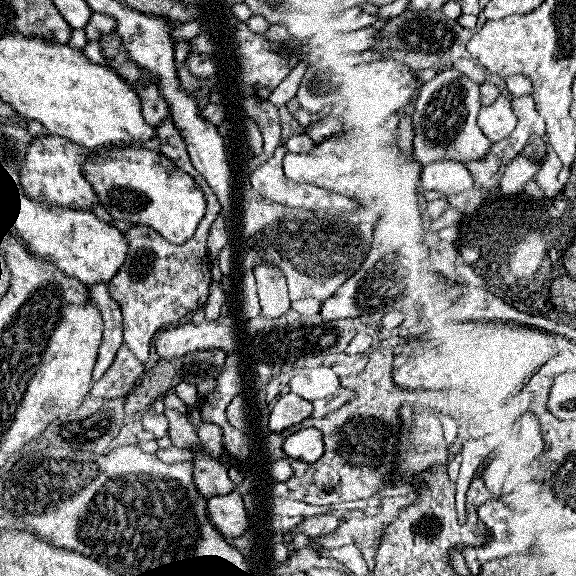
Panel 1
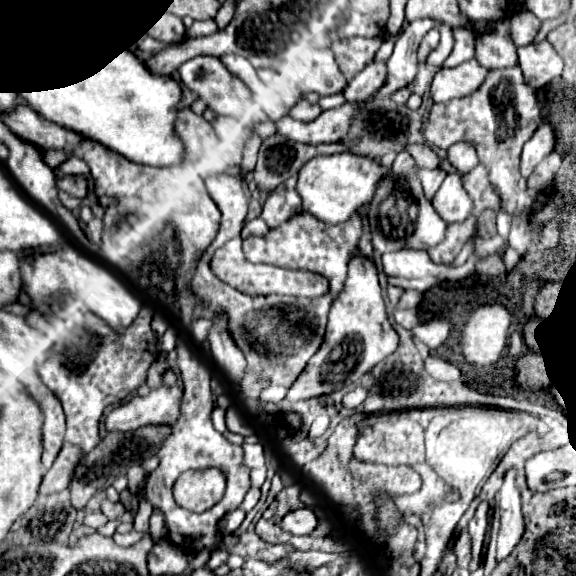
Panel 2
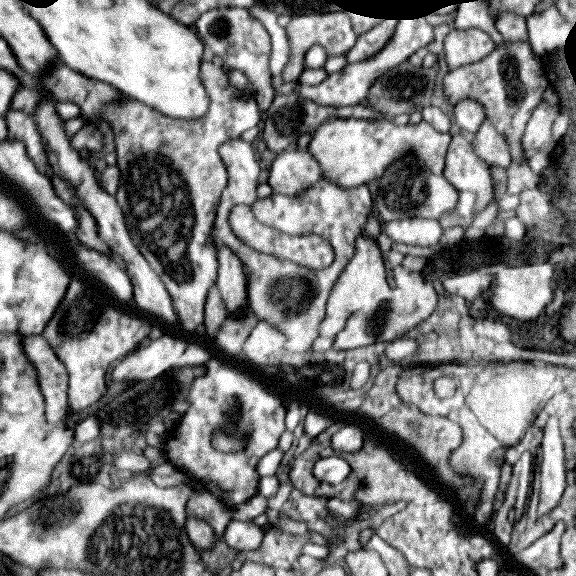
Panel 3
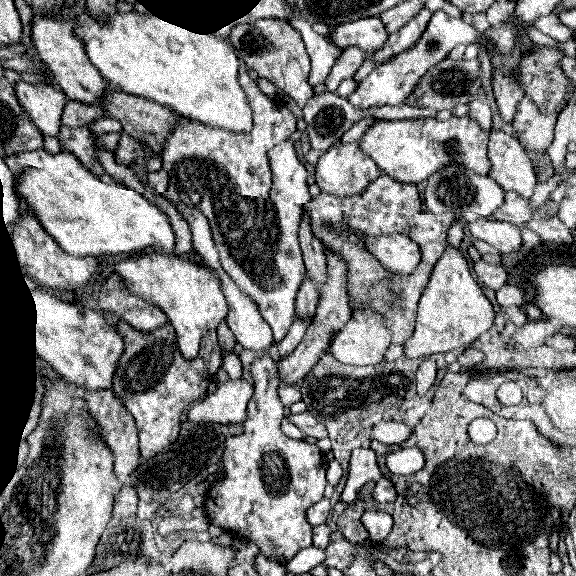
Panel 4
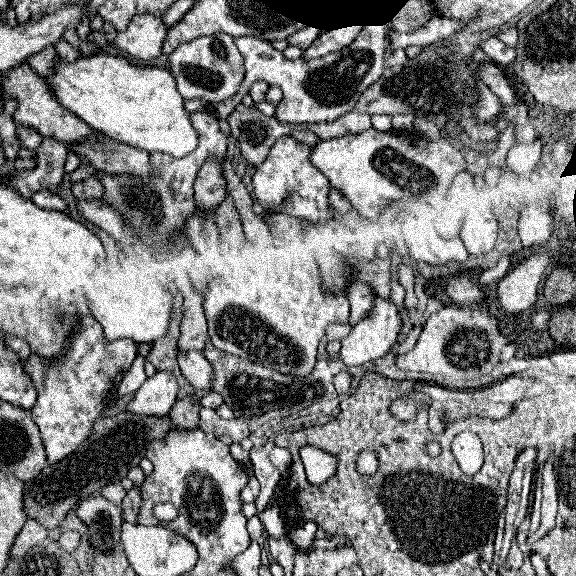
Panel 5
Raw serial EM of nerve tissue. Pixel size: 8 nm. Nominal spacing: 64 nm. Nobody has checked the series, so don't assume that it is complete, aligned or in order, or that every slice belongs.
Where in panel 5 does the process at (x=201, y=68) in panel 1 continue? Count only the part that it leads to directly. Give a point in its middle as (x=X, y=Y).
(x=52, y=155)

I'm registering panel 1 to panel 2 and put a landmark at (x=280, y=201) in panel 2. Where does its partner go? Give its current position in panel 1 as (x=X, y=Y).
(x=326, y=121)

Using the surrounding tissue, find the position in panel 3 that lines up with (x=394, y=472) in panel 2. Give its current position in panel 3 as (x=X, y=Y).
(x=434, y=425)

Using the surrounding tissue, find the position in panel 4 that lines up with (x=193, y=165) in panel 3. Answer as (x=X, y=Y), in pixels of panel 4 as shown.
(x=238, y=171)

